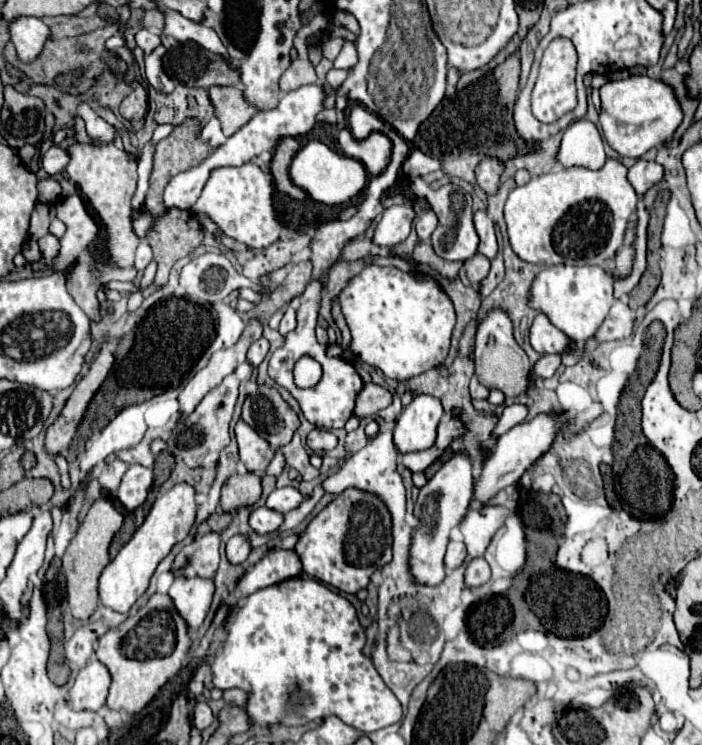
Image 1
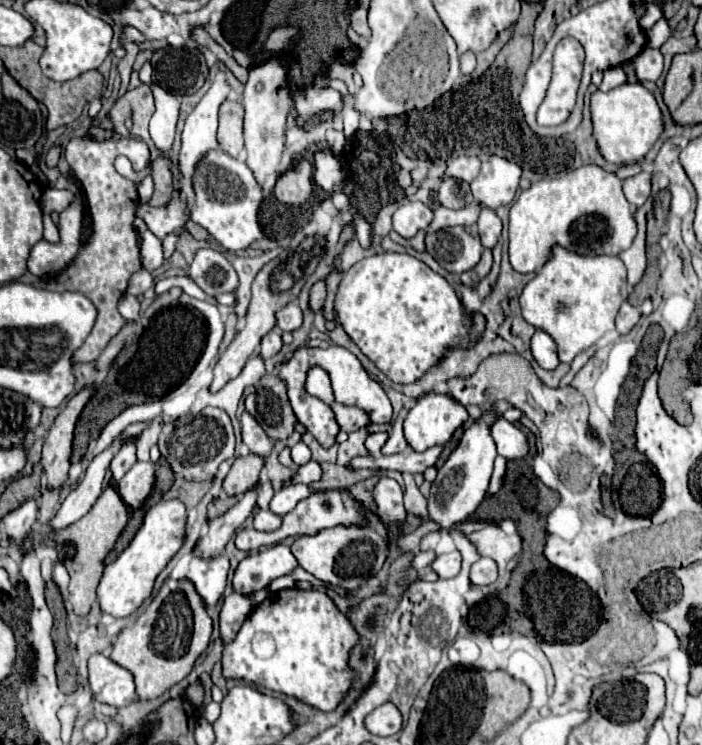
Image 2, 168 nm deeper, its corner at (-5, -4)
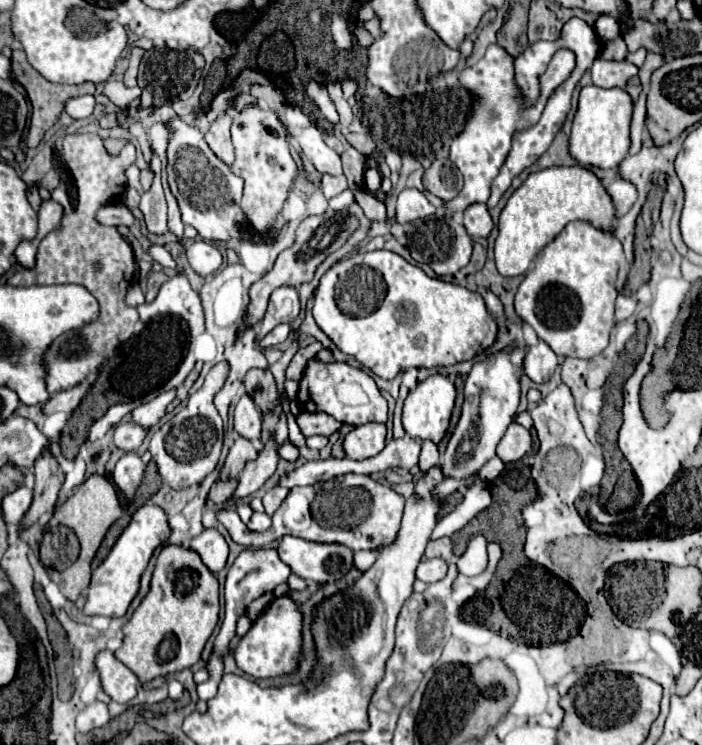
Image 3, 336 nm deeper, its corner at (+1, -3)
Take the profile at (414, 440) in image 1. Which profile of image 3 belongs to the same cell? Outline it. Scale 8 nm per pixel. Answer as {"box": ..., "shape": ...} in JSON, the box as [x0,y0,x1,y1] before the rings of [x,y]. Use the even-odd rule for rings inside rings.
{"box":[402,375,456,443],"shape":[[[430,375],[428,379],[420,381],[418,387],[414,391],[410,391],[410,395],[404,401],[404,413],[402,413],[404,431],[414,439],[422,439],[422,441],[428,439],[428,441],[440,443],[442,437],[446,435],[446,429],[448,429],[448,423],[450,423],[454,399],[456,399],[454,383],[448,377]]]}

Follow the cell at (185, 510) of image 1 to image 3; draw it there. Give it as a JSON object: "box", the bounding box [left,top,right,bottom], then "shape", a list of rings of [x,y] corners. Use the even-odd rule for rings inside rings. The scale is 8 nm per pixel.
{"box":[84,503,170,617],"shape":[[[154,503],[142,505],[134,515],[130,525],[122,531],[116,545],[104,559],[104,563],[92,571],[92,583],[88,587],[88,599],[84,605],[86,615],[106,615],[106,617],[122,617],[132,599],[138,595],[140,589],[140,577],[148,567],[148,561],[156,547],[160,547],[170,537],[168,527],[168,515],[162,507]]]}

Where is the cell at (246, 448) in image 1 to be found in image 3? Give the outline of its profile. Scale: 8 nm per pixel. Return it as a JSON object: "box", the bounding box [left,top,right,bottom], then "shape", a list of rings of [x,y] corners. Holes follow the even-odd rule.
{"box":[234,395,262,441],"shape":[[[244,395],[236,409],[234,409],[234,429],[250,439],[250,441],[258,441],[260,439],[260,431],[262,431],[262,415],[256,409],[256,405],[252,403],[252,399],[248,399],[248,395]]]}

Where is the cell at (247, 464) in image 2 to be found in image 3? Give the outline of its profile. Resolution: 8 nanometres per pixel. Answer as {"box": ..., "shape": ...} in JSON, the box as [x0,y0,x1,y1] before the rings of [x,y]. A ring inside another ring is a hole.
{"box":[220,437,258,481],"shape":[[[240,437],[240,439],[232,445],[232,449],[230,449],[228,457],[226,457],[226,463],[224,463],[222,471],[220,471],[220,479],[222,479],[222,481],[238,479],[240,471],[244,469],[244,465],[246,465],[248,461],[254,461],[256,457],[258,457],[258,453],[256,453],[254,445],[252,445],[248,439]]]}

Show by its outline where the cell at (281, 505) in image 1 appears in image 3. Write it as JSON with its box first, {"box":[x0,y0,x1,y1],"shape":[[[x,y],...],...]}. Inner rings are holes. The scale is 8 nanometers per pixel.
{"box":[262,487,288,515],"shape":[[[274,487],[274,489],[270,489],[264,497],[262,497],[262,501],[264,501],[264,507],[266,507],[266,513],[268,515],[272,515],[280,505],[282,505],[282,501],[286,499],[286,495],[288,495],[288,489],[286,487]]]}

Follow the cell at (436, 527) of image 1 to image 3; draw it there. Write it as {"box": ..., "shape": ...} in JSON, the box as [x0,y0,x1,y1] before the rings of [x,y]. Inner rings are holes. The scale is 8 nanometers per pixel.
{"box":[442,353,520,479],"shape":[[[512,353],[488,355],[484,361],[476,363],[466,377],[462,415],[442,455],[442,473],[446,479],[474,477],[496,455],[496,445],[512,423],[512,415],[518,411],[520,403],[520,383],[510,355]]]}

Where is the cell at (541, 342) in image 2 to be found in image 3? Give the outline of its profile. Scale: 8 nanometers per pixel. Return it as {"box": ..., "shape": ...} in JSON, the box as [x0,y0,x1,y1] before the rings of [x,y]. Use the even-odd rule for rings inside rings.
{"box":[524,341,558,383],"shape":[[[538,341],[536,345],[528,347],[524,357],[524,373],[534,383],[546,383],[552,377],[556,365],[558,365],[556,353],[544,341]]]}

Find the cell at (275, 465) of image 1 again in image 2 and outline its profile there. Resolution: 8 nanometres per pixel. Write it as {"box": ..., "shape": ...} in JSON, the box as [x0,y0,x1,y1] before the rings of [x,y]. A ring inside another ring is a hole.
{"box":[256,480,274,510],"shape":[[[264,480],[264,482],[260,484],[260,490],[258,490],[258,502],[256,502],[256,510],[258,510],[258,508],[260,508],[260,510],[266,510],[266,508],[268,508],[268,502],[272,500],[272,496],[274,496],[272,484],[270,484],[268,480]]]}

